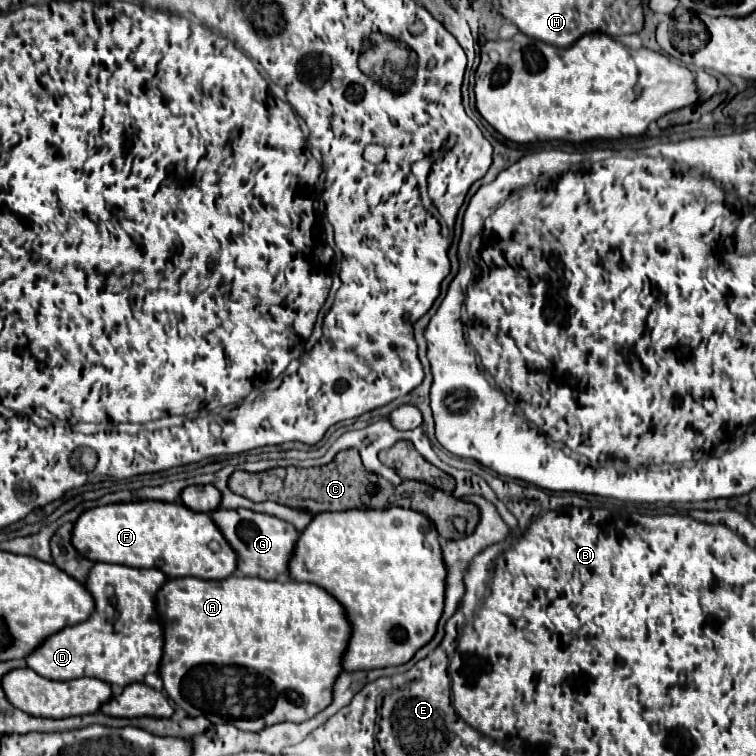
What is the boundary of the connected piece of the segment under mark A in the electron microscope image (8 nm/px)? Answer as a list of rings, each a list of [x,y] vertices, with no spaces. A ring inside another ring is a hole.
[[[230,576],[226,580],[202,580],[202,578],[172,578],[164,584],[164,588],[158,592],[156,598],[158,612],[164,620],[164,658],[160,662],[160,678],[164,680],[164,690],[168,692],[170,700],[188,712],[188,716],[206,716],[212,720],[212,724],[232,724],[240,730],[248,732],[260,732],[272,724],[278,722],[304,722],[314,718],[318,712],[328,708],[332,704],[334,694],[334,682],[338,674],[342,672],[342,658],[348,648],[350,636],[352,636],[352,624],[346,616],[344,606],[328,594],[324,588],[308,584],[308,582],[268,582],[262,578],[248,578],[248,576]]]

